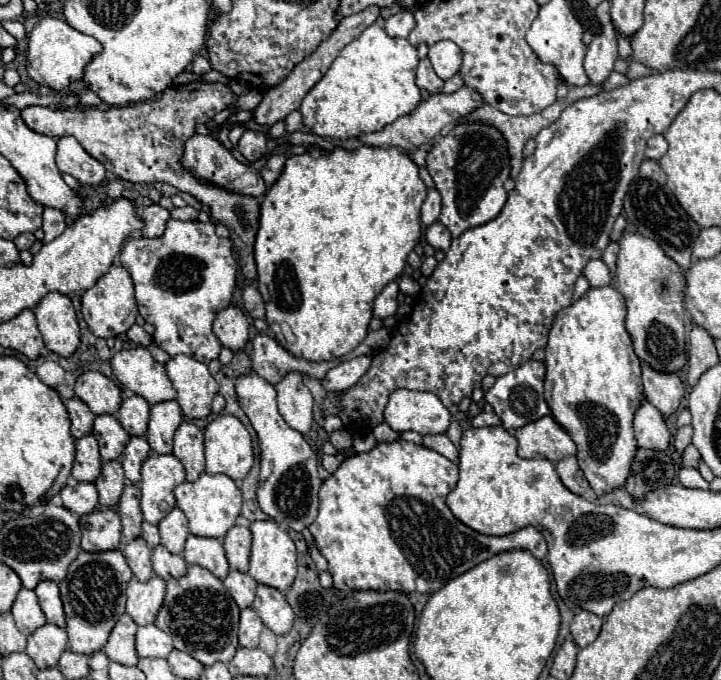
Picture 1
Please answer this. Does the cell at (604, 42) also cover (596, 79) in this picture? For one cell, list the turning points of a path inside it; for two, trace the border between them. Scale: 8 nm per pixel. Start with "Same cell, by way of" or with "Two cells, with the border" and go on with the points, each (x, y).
Same cell, by way of (599, 75)

